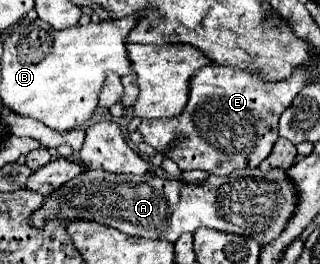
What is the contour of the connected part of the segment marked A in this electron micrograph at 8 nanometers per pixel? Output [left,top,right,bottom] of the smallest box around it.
[30,168,298,246]

